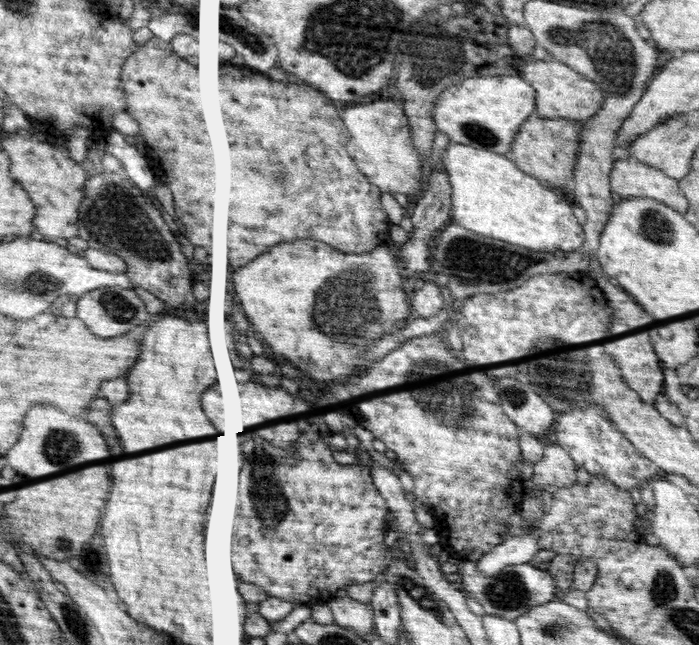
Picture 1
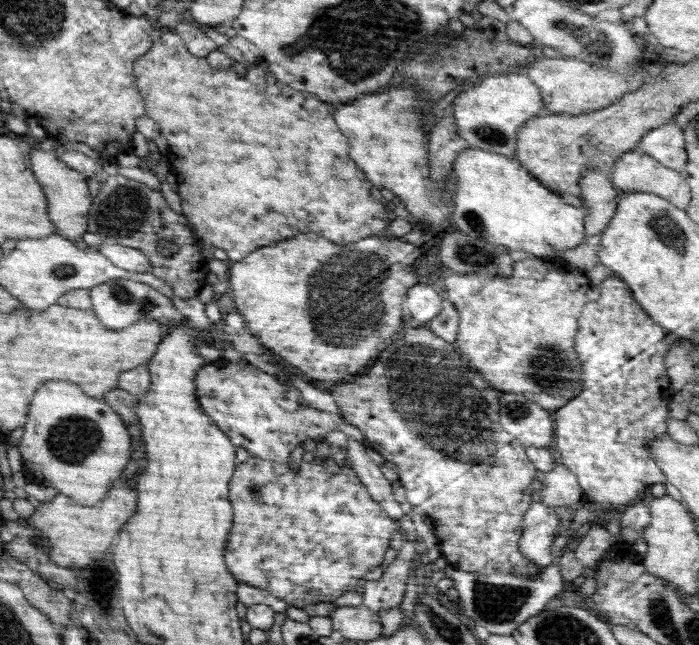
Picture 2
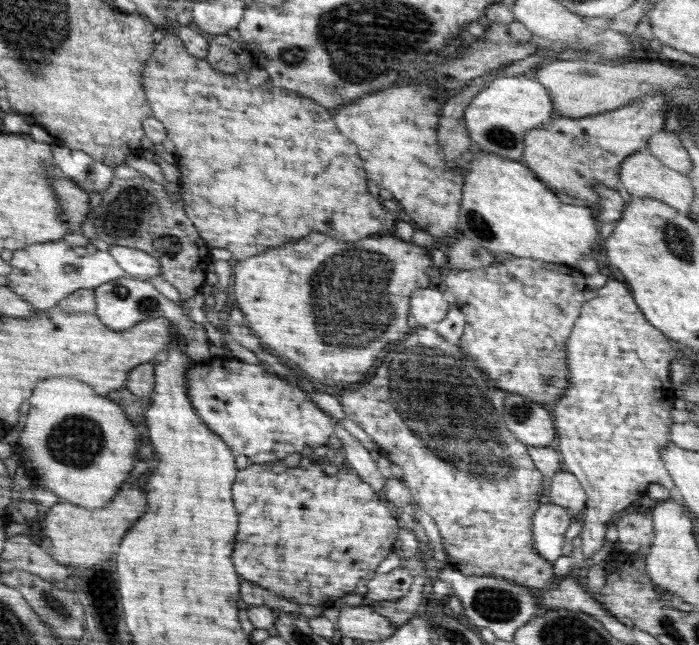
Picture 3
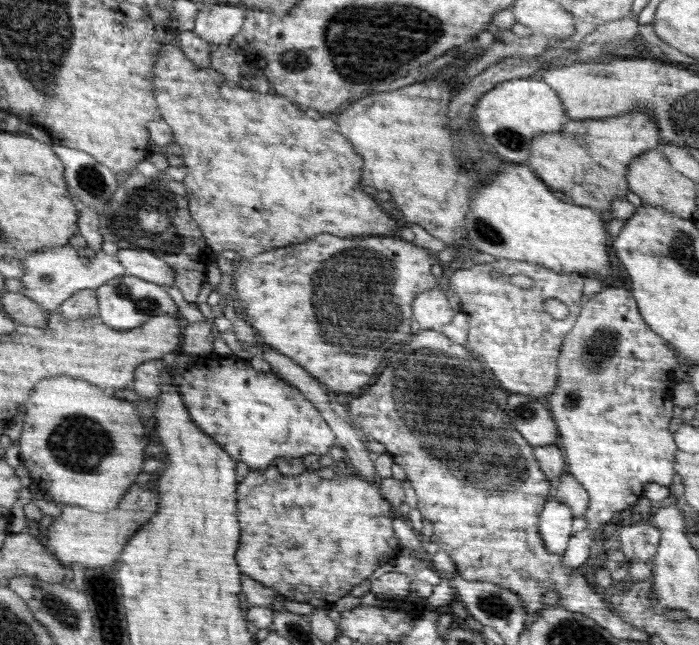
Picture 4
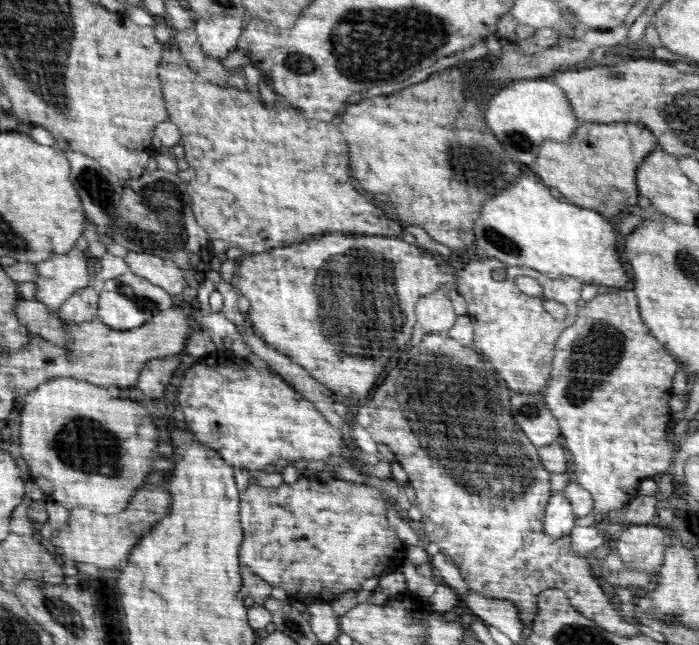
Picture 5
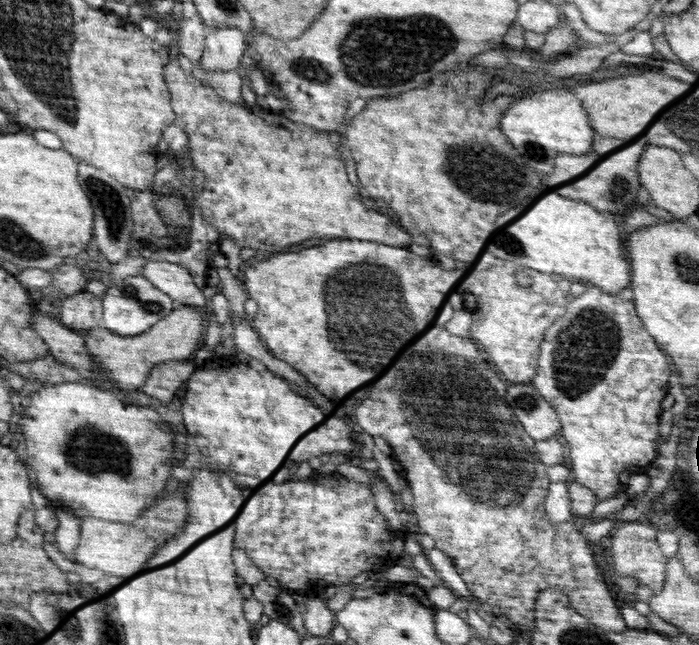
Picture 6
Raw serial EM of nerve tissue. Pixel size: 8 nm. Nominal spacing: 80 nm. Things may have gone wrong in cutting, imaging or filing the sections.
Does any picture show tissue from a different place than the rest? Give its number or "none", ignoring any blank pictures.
none

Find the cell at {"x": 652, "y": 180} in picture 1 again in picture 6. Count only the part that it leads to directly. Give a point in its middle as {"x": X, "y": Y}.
{"x": 673, "y": 188}

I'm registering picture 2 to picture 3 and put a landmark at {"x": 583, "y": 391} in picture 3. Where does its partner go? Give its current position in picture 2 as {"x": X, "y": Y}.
{"x": 583, "y": 391}

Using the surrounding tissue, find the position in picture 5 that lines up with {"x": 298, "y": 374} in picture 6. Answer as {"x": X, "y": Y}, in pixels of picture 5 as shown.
{"x": 293, "y": 368}

